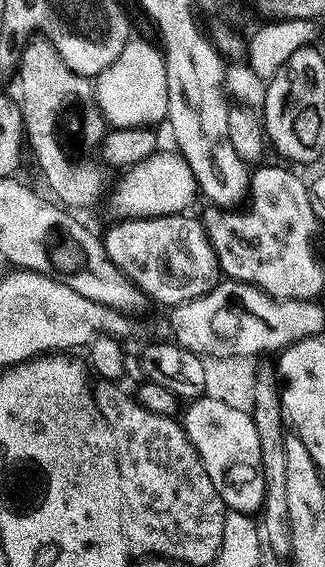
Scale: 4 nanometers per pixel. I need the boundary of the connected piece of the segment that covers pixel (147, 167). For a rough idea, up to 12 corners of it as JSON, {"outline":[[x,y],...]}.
{"outline":[[160,150],[112,196],[121,221],[179,216],[198,200],[183,156]]}

